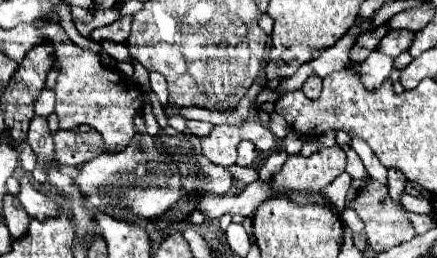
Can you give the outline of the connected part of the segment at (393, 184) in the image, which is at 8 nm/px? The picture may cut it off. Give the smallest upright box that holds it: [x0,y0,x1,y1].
[387,171,407,207]

